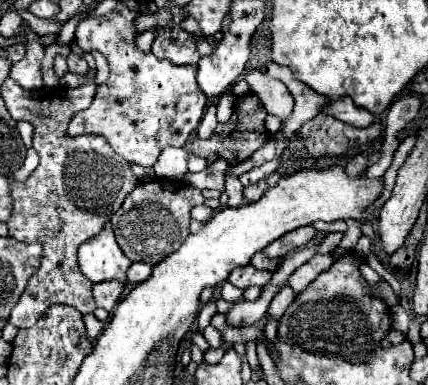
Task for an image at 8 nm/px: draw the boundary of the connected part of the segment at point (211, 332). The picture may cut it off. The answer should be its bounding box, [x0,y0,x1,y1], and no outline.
[202,326,224,348]

